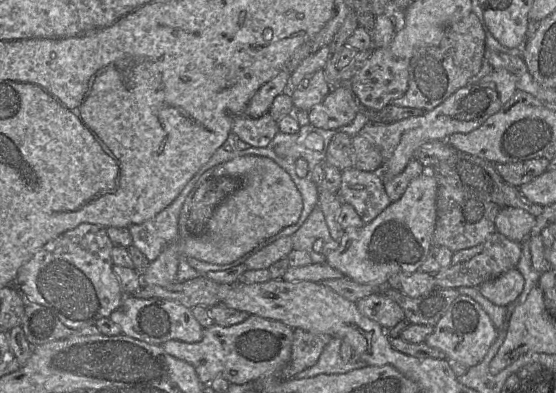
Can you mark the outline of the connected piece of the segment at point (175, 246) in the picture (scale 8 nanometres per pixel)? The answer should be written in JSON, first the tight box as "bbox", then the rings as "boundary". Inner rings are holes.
{"bbox":[142,155,303,286],"boundary":[[[256,155],[237,157],[205,172],[200,183],[224,176],[239,179],[239,188],[217,206],[203,233],[179,236],[164,247],[142,275],[143,285],[166,286],[175,282],[179,262],[187,257],[211,264],[227,264],[245,253],[248,258],[263,248],[260,241],[298,221],[303,209],[301,194],[291,176],[272,159]]]}

